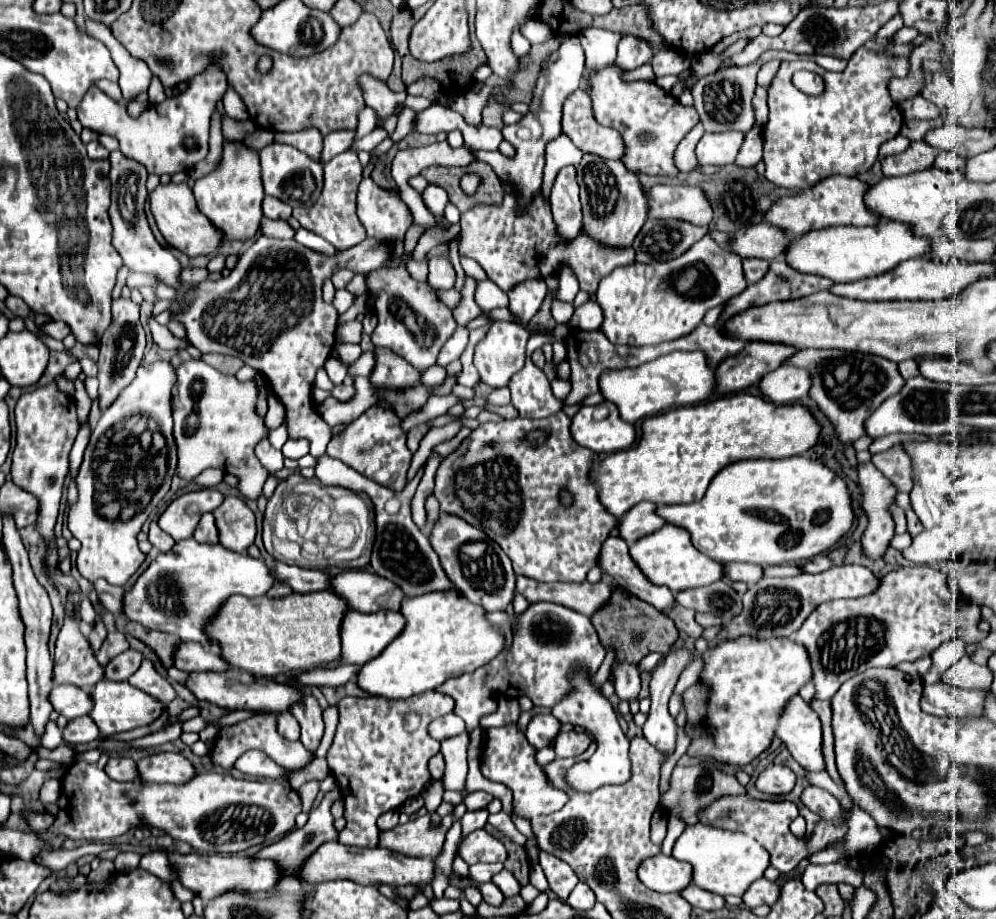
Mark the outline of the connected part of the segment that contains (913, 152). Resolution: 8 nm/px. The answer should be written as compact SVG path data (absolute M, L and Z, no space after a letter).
M923 140L909 144L901 154L893 154L881 160L881 170L885 176L905 176L911 172L931 168L939 150L927 146Z

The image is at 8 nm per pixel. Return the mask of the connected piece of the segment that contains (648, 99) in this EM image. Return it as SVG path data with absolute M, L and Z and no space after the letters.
M613 62L601 70L597 70L589 80L581 80L581 88L589 94L593 104L595 120L603 126L617 128L627 146L623 162L633 172L643 172L647 176L675 178L679 168L675 168L675 148L685 138L685 134L699 122L695 108L681 106L677 98L673 98L663 88L655 86L649 80L633 80L627 82L621 78L621 68Z

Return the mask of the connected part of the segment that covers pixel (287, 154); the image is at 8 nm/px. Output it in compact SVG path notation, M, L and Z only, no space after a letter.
M279 142L265 146L259 152L259 156L261 156L265 194L283 200L285 204L291 204L291 208L311 208L311 204L317 202L323 188L323 166L317 160L313 160L311 156L299 152L289 144L279 144Z

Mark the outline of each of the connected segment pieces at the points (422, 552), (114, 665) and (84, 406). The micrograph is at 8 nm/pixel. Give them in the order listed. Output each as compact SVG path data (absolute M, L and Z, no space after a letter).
M321 456L317 466L315 466L315 476L319 478L321 484L335 484L335 486L345 486L353 492L365 492L373 506L375 506L375 524L377 524L377 536L373 544L373 554L371 554L371 568L375 570L377 576L383 576L395 586L403 588L405 596L421 596L427 592L449 592L455 588L451 580L447 580L447 574L443 572L439 564L439 556L429 544L429 538L413 524L411 520L411 498L424 474L425 466L418 471L416 476L407 484L403 492L391 492L389 488L367 480L353 468L345 466L341 460L335 460L331 456Z
M127 650L123 652L121 656L117 656L115 660L111 660L107 666L105 666L105 678L107 680L117 680L117 682L123 682L127 680L141 664L141 654L135 652L135 650Z
M77 380L79 386L75 390L75 406L77 406L77 416L79 416L79 426L83 426L83 422L87 422L87 416L89 416L89 408L91 408L91 400L81 384L81 380Z

